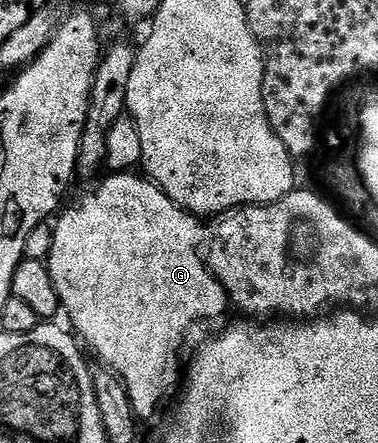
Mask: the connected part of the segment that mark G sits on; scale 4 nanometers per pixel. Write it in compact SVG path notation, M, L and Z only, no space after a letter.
M129 171L117 172L108 175L106 178L108 180L100 179L98 183L94 185L96 188L93 189L92 192L85 193L80 200L73 201L71 205L68 203L66 207L58 213L57 219L53 224L55 233L53 234L52 249L49 250L45 263L49 274L53 278L53 286L57 290L57 298L59 299L62 311L65 313L65 316L67 312L68 318L71 319L72 325L70 324L70 327L73 329L74 335L82 341L86 351L90 353L92 357L95 355L96 358L107 367L104 369L110 370L114 375L123 379L123 385L127 387L129 392L129 402L133 402L133 410L135 411L136 417L138 417L140 421L151 420L155 416L155 411L157 411L171 395L174 397L177 389L180 387L181 364L179 368L179 351L183 348L183 339L186 338L187 331L189 331L198 320L215 320L218 316L225 315L227 308L229 309L229 301L227 299L227 291L219 285L219 281L216 280L214 274L211 272L204 253L203 256L199 253L199 247L201 247L202 244L204 247L205 244L205 228L204 225L203 228L199 225L202 224L200 217L192 216L190 212L187 212L181 206L177 206L146 175Z

